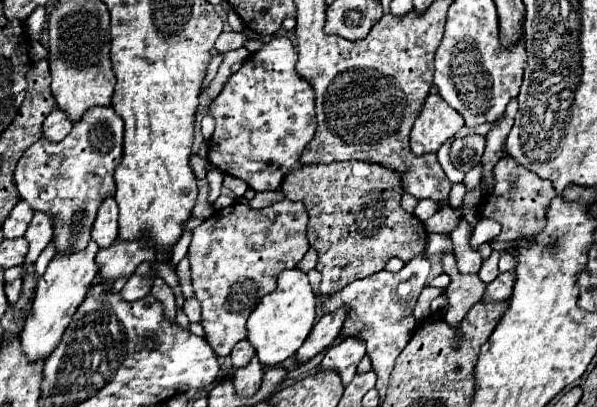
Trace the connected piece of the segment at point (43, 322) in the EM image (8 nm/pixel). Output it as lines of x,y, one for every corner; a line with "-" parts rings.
89,242
87,250
73,252
69,256
55,256
49,262
47,272
41,276
41,282
37,284
37,294
35,294
29,318
25,320
25,326
19,334
21,350
29,362
39,362
39,360
49,358
55,346
59,344
59,340
63,338
65,328
69,326
73,314
85,300
87,290
97,276
97,264
95,264
97,250
99,246
95,242

